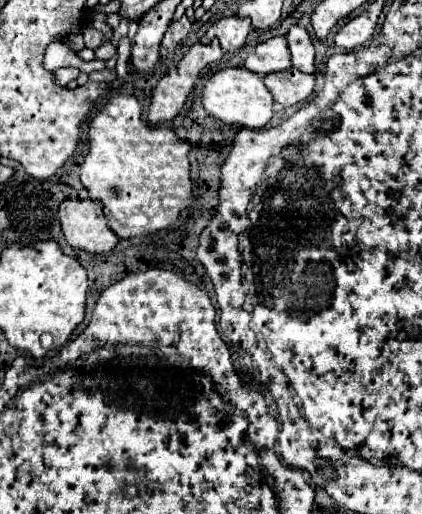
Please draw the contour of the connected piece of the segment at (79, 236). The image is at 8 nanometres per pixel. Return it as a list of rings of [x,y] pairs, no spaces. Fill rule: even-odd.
[[[66,199],[58,207],[64,239],[74,249],[88,253],[108,253],[118,237],[108,227],[102,203],[92,199]]]

